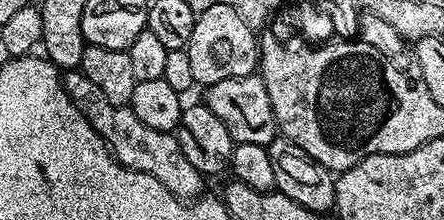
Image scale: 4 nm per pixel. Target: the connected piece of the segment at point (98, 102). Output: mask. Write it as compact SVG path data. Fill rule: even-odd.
M80 71L66 72L63 80L73 104L77 105L79 111L88 119L89 126L105 140L109 152L119 164L159 179L159 183L163 183L163 187L167 187L167 191L171 191L171 195L175 195L178 201L189 203L206 192L206 174L191 167L191 162L187 160L187 155L183 155L183 147L179 147L173 133L155 131L155 127L147 127L147 123L143 123L132 109L111 104L101 94L99 87L95 87L95 83L91 83L91 79L87 79Z

